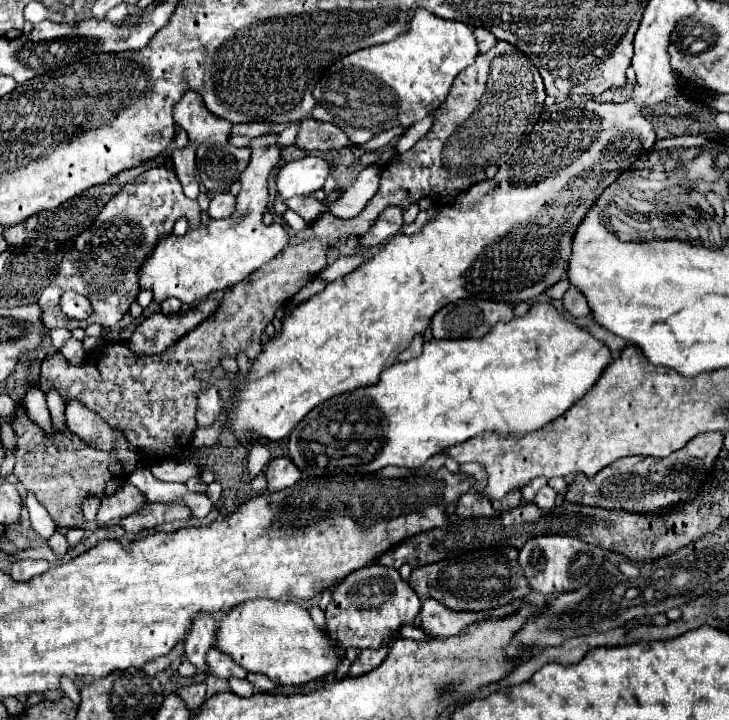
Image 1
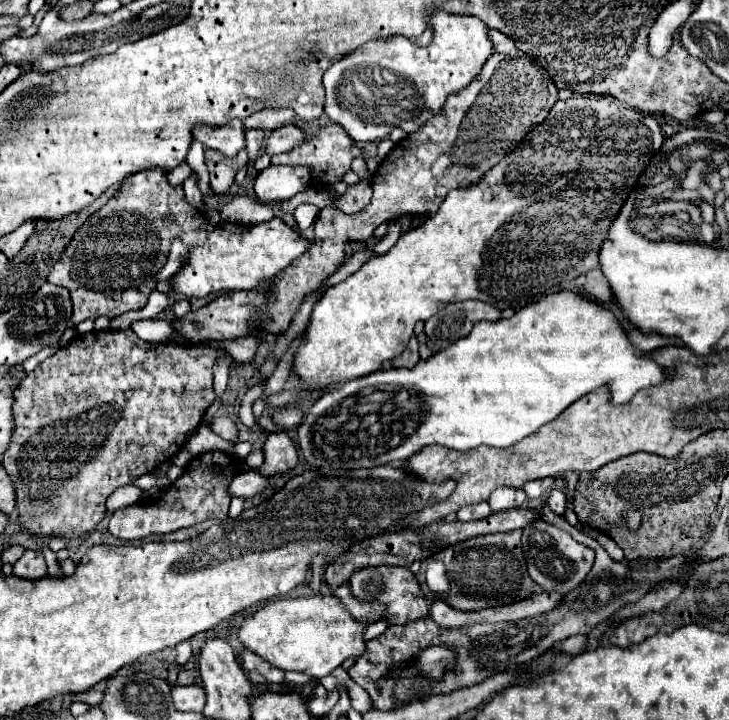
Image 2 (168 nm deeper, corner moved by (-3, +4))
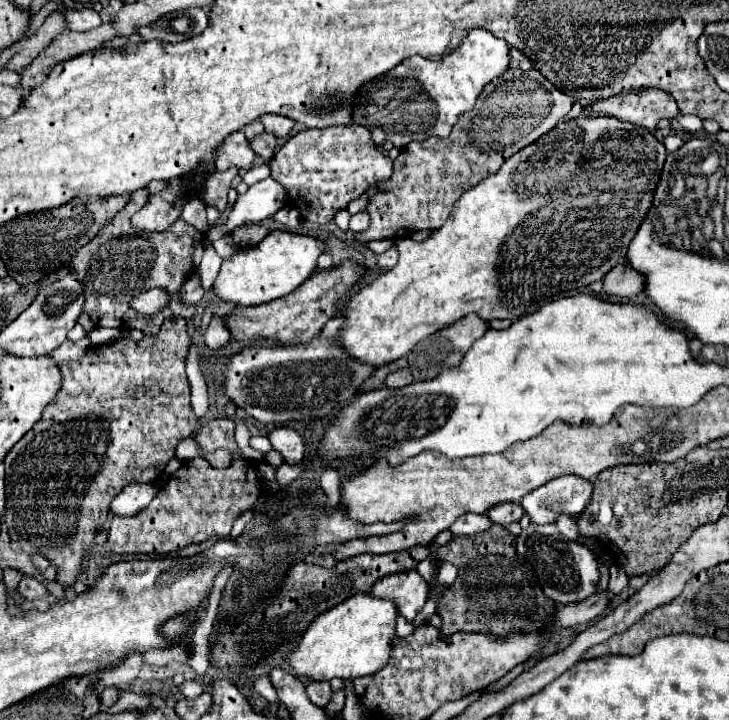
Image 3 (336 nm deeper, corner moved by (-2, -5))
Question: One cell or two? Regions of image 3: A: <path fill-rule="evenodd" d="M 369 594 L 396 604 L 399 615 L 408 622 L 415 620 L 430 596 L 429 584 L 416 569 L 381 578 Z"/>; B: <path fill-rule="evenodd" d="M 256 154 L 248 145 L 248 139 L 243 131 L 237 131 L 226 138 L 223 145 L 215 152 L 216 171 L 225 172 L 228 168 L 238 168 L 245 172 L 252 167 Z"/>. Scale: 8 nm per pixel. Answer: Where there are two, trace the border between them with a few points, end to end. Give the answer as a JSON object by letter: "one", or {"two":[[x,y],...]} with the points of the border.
{"A":"one","B":"one"}

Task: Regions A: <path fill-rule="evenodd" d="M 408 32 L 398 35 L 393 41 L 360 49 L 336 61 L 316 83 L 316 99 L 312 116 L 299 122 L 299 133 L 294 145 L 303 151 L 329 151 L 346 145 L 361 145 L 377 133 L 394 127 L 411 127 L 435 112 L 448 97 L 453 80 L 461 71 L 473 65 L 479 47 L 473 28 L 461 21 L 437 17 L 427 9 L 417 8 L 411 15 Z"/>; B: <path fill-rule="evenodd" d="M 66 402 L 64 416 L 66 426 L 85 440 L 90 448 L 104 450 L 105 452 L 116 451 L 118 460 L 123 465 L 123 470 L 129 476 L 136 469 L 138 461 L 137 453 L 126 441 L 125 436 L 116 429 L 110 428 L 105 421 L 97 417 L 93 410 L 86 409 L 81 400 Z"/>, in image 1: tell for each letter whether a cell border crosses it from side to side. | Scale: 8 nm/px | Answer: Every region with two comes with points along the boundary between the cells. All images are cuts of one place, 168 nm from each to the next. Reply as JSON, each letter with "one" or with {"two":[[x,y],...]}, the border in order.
{"A":{"two":[[312,115],[319,120],[335,124],[344,132],[350,143]]},"B":"one"}

